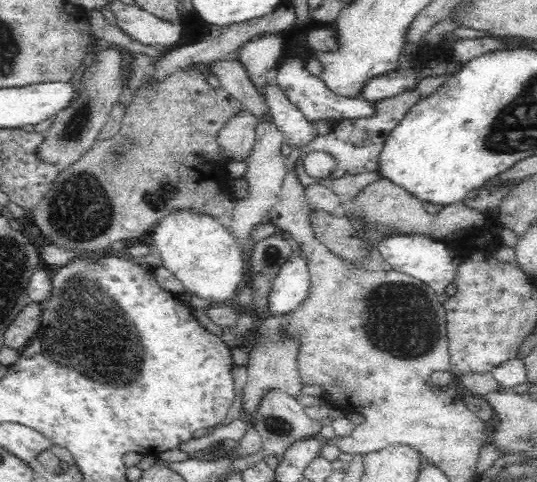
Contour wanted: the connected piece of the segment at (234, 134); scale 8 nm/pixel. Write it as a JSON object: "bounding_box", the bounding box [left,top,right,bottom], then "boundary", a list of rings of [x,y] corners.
{"bounding_box":[220,112,258,161],"boundary":[[[249,112],[240,114],[228,124],[220,136],[220,141],[226,146],[228,153],[232,153],[232,161],[248,158],[256,141],[258,123]]]}

